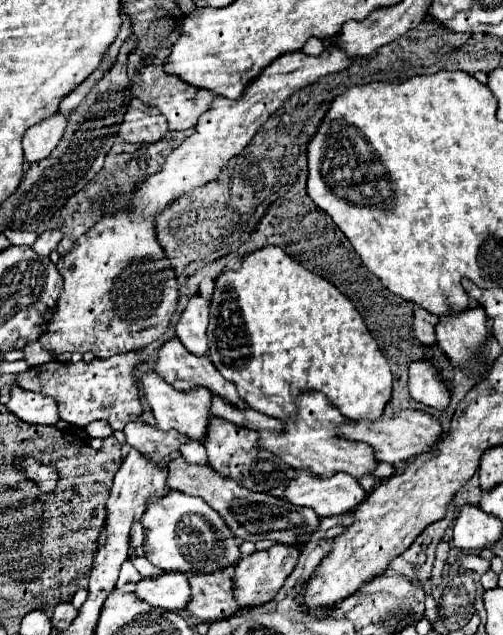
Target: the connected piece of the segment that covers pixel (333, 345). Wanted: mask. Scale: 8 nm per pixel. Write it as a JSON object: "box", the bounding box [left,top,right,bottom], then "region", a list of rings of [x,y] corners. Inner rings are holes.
{"box":[207,245,393,421],"region":[[[277,245],[247,253],[241,259],[241,269],[225,269],[215,279],[207,339],[211,363],[237,387],[239,397],[255,411],[277,419],[295,415],[293,399],[309,389],[325,393],[329,403],[351,421],[377,419],[391,399],[393,375],[389,361],[379,351],[355,305],[335,285],[299,265]]]}

